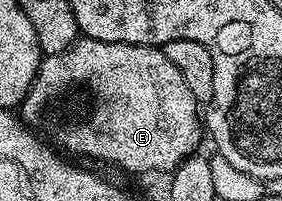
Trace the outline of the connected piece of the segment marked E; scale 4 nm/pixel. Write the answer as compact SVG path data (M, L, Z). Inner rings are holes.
M84 36L78 37L71 48L42 57L41 67L21 102L19 114L24 125L44 136L66 155L94 158L97 162L118 166L129 174L168 175L186 158L198 153L201 134L203 138L199 103L191 96L191 88L187 88L179 68L167 60L164 49L104 42Z

